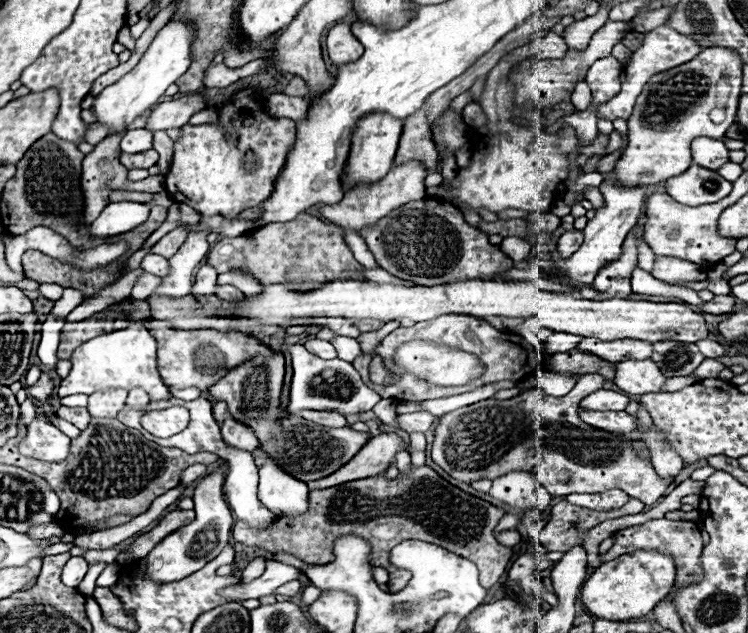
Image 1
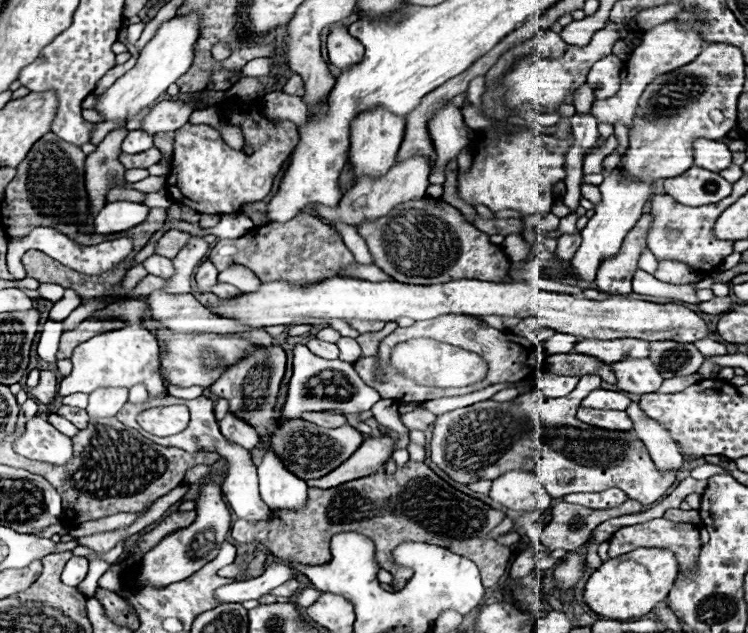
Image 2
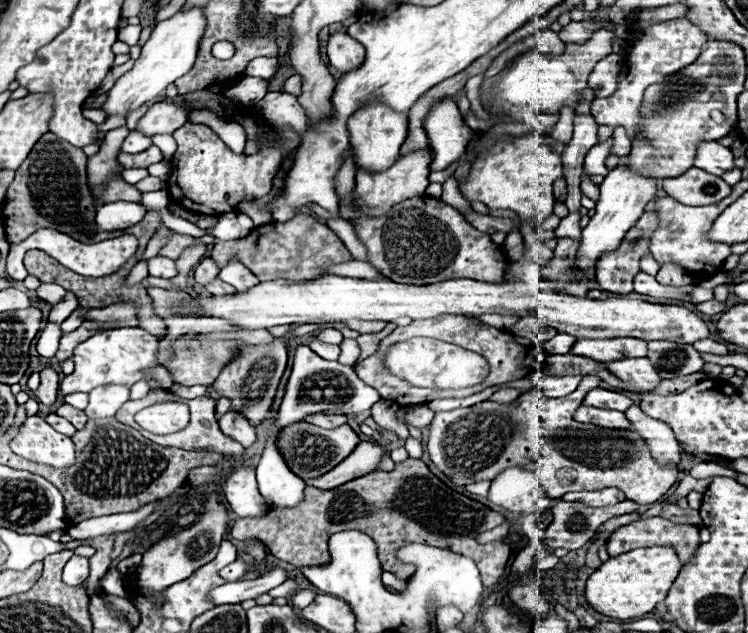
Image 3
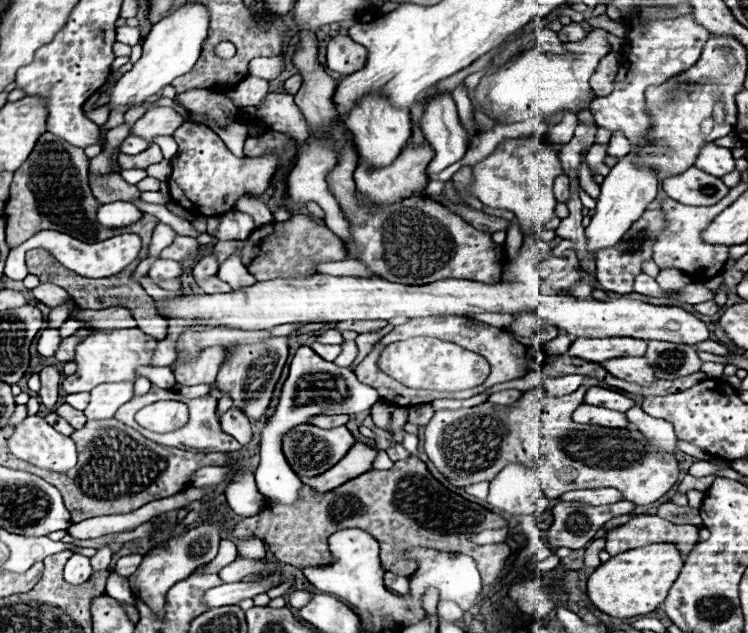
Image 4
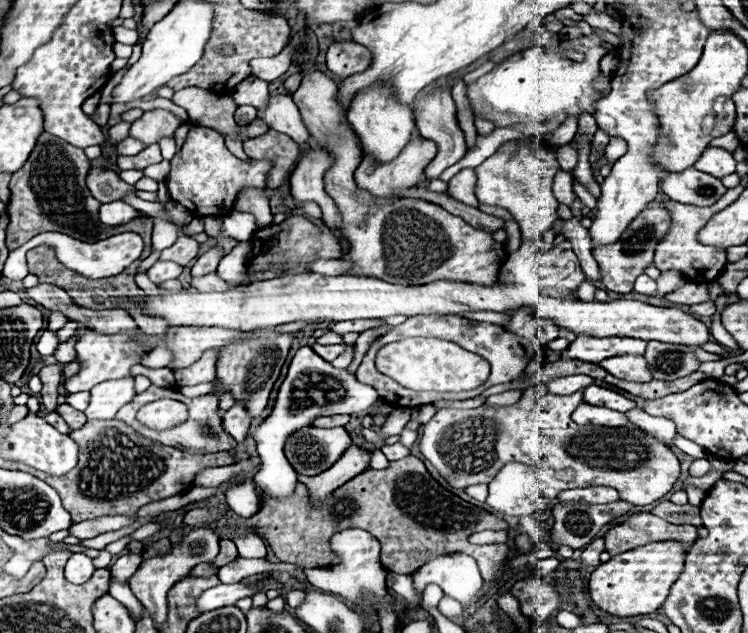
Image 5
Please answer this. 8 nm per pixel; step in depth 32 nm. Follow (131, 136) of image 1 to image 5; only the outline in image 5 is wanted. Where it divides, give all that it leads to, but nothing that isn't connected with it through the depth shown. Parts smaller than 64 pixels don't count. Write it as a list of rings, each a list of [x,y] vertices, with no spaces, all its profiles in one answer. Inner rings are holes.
[[[126,138],[126,140],[122,140],[122,142],[114,148],[114,154],[116,154],[116,156],[134,156],[134,154],[138,154],[138,152],[142,152],[142,150],[144,150],[144,146],[142,146],[138,140]]]

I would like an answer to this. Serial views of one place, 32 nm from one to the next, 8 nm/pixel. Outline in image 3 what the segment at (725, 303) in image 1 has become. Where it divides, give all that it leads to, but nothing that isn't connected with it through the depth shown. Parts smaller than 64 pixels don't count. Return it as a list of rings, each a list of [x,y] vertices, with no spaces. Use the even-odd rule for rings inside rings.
[[[708,300],[708,302],[702,302],[702,304],[696,304],[696,310],[702,312],[702,314],[718,314],[718,312],[724,312],[726,304],[724,302],[716,302],[716,300]]]

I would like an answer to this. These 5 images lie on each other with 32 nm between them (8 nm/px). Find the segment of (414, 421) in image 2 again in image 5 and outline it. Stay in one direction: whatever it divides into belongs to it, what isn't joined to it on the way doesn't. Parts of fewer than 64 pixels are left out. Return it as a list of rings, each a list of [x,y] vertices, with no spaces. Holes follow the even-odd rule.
[[[426,404],[426,406],[416,406],[416,408],[412,408],[412,418],[414,420],[418,420],[420,424],[426,424],[432,416],[434,416],[434,406],[430,406],[430,404]]]

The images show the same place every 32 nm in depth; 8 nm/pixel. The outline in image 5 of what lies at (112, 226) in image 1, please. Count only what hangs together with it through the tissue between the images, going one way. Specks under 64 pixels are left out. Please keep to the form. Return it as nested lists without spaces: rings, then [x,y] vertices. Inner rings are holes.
[[[122,200],[108,202],[108,204],[100,206],[100,222],[102,224],[108,224],[108,226],[126,224],[126,222],[130,222],[134,218],[138,218],[138,212],[132,206],[128,206],[126,202],[122,202]]]

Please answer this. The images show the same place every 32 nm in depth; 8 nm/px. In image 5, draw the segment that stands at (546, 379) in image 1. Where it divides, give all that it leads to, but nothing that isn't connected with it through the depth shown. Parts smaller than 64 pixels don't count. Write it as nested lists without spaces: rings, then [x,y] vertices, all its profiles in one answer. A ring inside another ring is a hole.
[[[578,374],[578,376],[564,376],[558,380],[550,380],[550,382],[546,382],[546,386],[548,386],[550,394],[574,394],[580,388],[588,388],[594,382],[596,380],[586,374]]]

